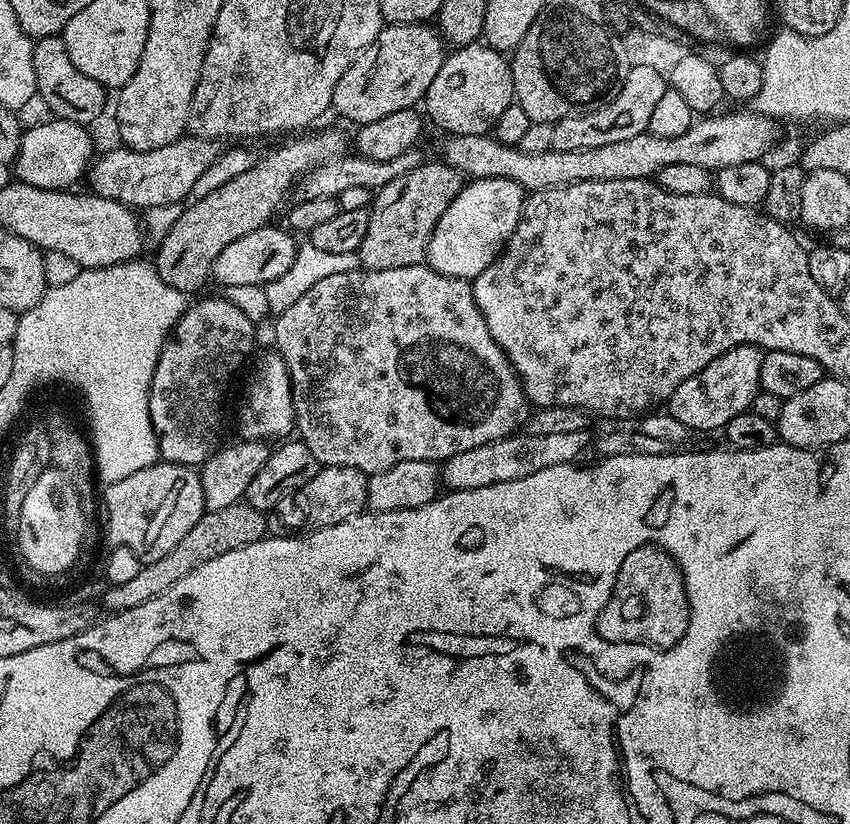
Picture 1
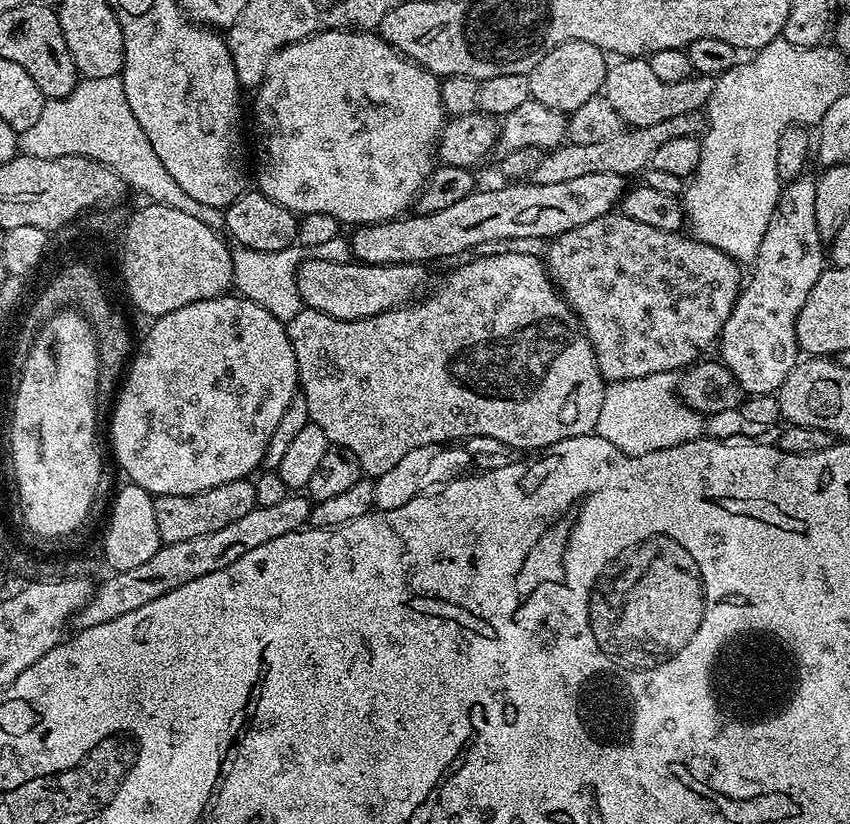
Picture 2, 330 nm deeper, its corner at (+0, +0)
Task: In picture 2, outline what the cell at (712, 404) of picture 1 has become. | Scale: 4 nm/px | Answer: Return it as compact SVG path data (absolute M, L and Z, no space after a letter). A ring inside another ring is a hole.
M808 174L781 187L770 226L766 226L766 234L762 234L762 246L754 261L756 269L752 272L752 281L741 287L734 310L720 331L719 359L740 383L741 393L750 396L779 393L786 374L790 374L801 355L800 344L796 340L796 319L802 306L806 306L806 298L810 298L810 290L814 290L814 282L818 282L826 267L826 244L820 239L818 226L814 222L815 189L816 181Z

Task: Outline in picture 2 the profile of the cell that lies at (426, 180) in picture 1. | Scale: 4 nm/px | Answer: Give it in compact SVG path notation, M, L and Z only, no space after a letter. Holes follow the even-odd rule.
M703 111L687 112L678 114L678 118L666 118L666 122L658 122L658 126L622 130L614 138L606 138L606 142L593 142L591 146L566 142L557 149L545 151L534 180L542 186L551 186L557 182L570 182L573 178L583 178L586 174L618 174L632 178L635 172L643 173L651 165L660 146L674 138L696 136L703 133L705 128L706 116Z

